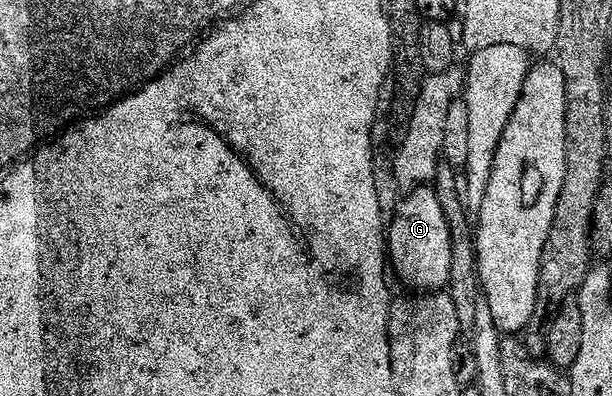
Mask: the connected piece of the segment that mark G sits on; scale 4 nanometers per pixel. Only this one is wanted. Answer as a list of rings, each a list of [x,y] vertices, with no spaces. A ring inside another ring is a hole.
[[[418,187],[411,191],[403,199],[393,218],[387,233],[388,260],[393,273],[395,270],[404,283],[420,288],[419,291],[422,292],[445,289],[451,276],[451,230],[433,187]]]

